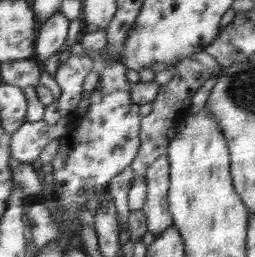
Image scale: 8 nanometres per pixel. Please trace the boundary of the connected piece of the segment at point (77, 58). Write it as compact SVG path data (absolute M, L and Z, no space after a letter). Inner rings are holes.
M71 55L58 65L54 79L61 88L61 95L44 107L43 121L54 125L62 117L74 114L83 96L84 79L91 71L92 63L87 55Z

